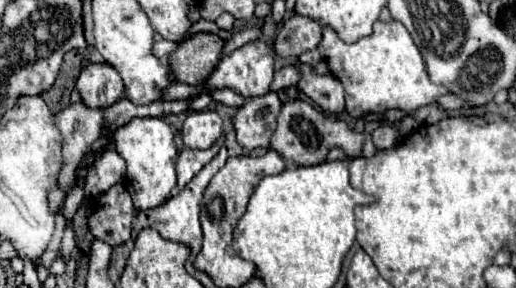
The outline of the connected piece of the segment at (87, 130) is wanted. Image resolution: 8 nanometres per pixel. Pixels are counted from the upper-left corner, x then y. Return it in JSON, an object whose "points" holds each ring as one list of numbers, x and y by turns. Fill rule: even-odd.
{"points":[[75,103,75,105,69,105,69,107,61,109,55,115,55,123,57,123,57,127,63,135,63,169,61,169,61,175,59,175,59,185,63,187,63,193,69,195,69,191,75,185,75,169,77,169,81,157,101,137,103,109,91,109,91,107,85,107,83,103]]}

